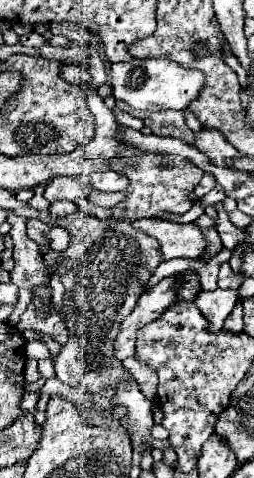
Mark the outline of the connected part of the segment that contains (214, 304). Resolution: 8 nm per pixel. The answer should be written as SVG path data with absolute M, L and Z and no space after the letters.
M214 290L214 292L198 292L194 304L200 308L202 316L210 322L210 332L220 332L226 316L232 312L234 304L238 302L238 290Z

